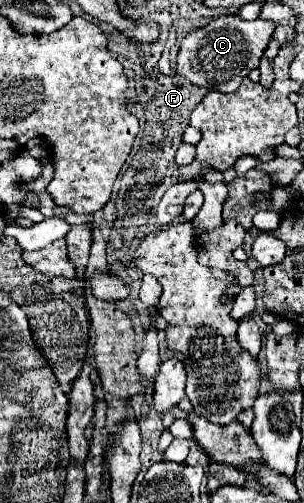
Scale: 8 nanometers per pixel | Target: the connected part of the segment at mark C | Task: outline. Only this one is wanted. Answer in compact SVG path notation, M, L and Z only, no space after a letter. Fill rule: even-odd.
M220 16L212 20L206 28L190 32L178 52L178 72L188 78L192 84L218 90L218 92L236 92L240 82L260 64L264 50L276 30L272 20L242 20L238 16Z

